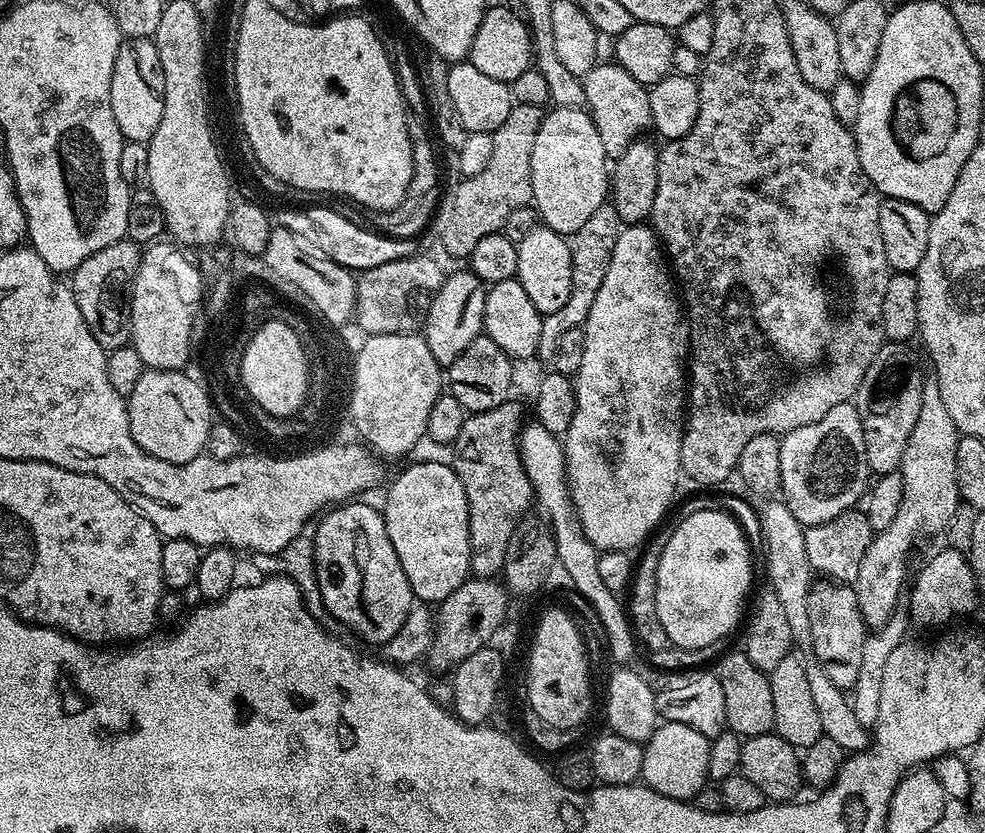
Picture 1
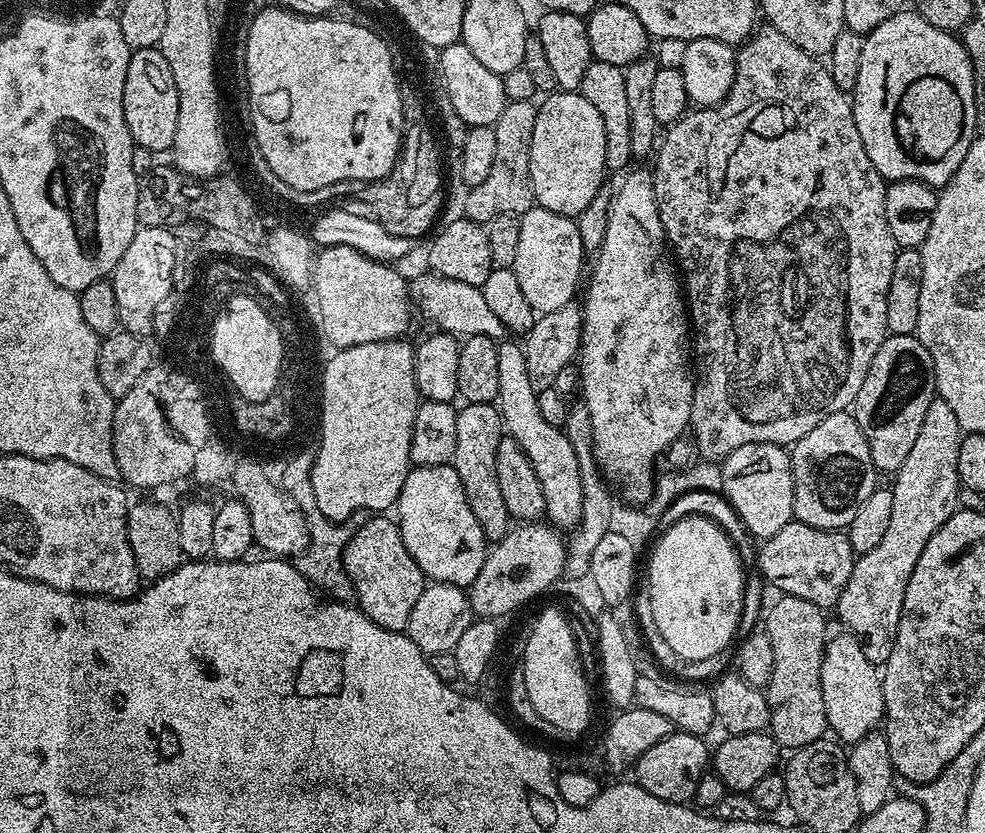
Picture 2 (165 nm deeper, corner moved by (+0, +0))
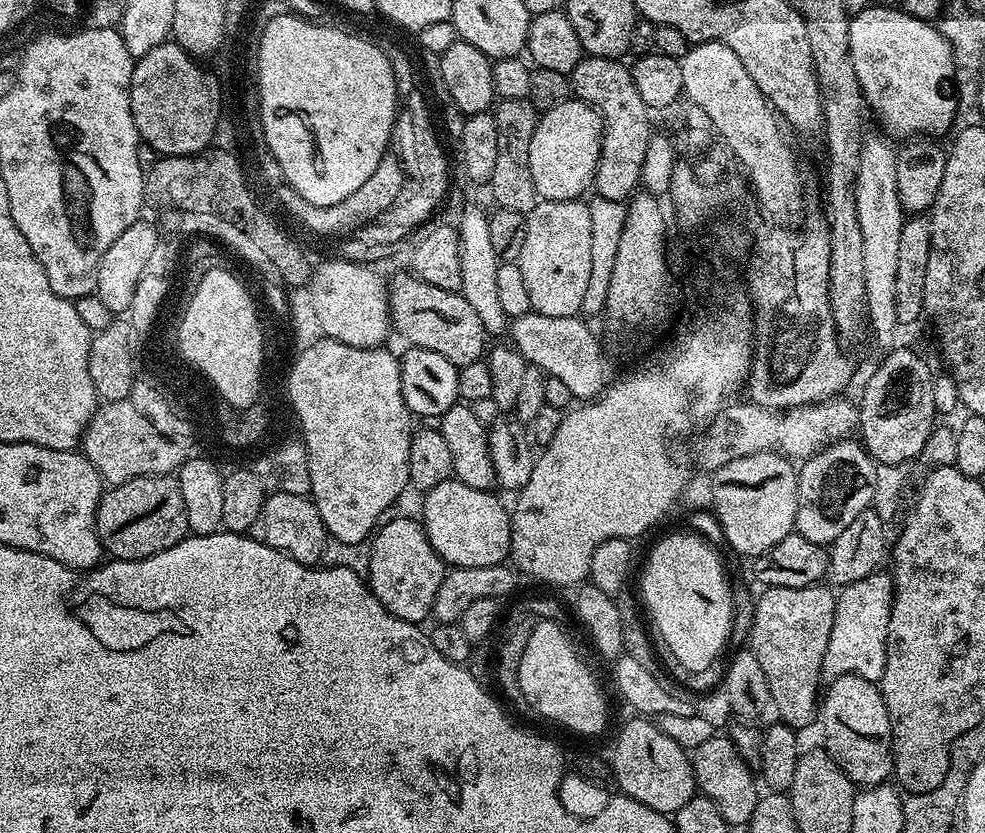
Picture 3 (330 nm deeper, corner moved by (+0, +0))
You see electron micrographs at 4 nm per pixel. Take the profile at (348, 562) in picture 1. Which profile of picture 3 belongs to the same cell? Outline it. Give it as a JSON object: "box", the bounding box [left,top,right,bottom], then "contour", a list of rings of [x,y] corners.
{"box":[366,516,446,626],"contour":[[[396,516],[387,520],[375,529],[371,537],[366,583],[394,618],[420,626],[425,623],[424,619],[432,616],[434,598],[438,594],[438,586],[442,586],[446,565],[434,546],[430,546],[430,538],[426,538],[424,525],[419,519]]]}

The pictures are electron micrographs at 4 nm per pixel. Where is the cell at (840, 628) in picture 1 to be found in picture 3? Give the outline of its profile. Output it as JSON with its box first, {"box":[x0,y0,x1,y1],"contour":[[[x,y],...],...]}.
{"box":[818,674,893,786],"contour":[[[846,674],[837,676],[832,684],[823,689],[822,699],[818,704],[818,724],[824,727],[824,742],[822,748],[840,765],[841,770],[848,775],[856,786],[875,786],[885,783],[893,775],[892,766],[892,727],[886,710],[884,695],[873,681]]]}

